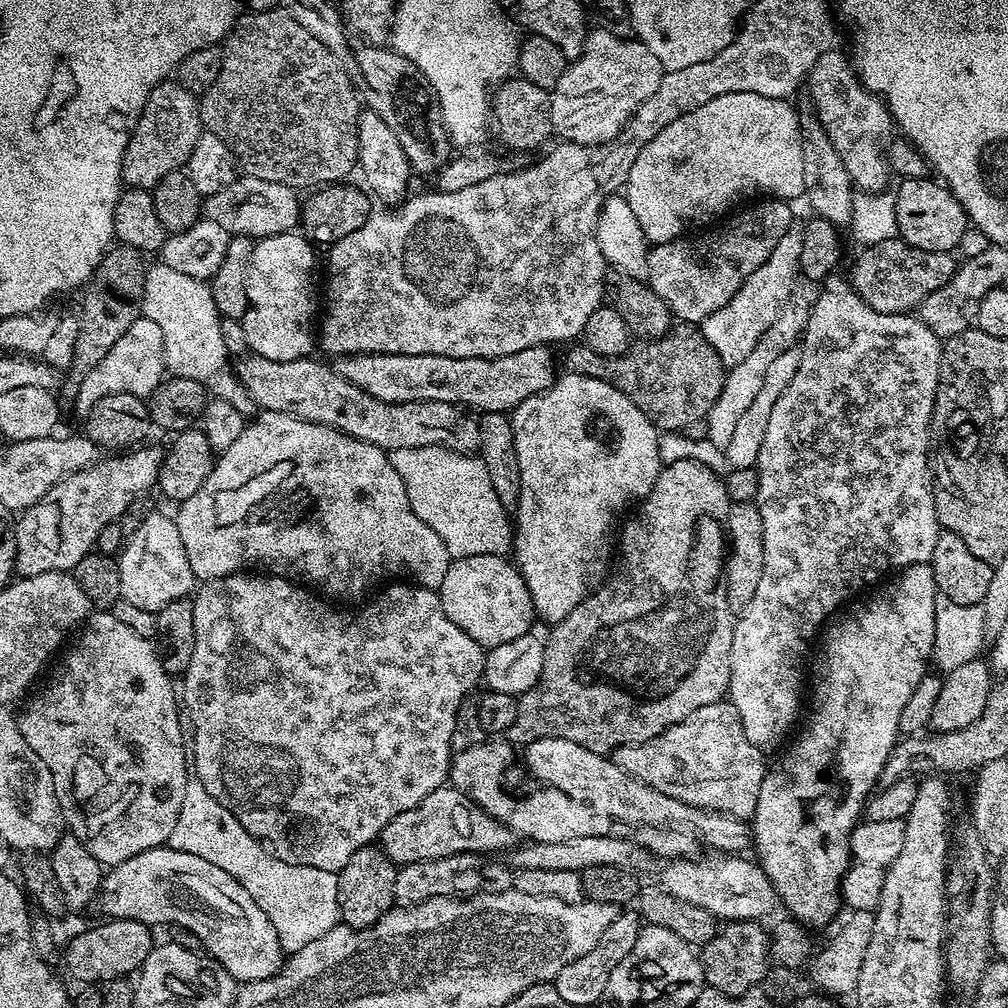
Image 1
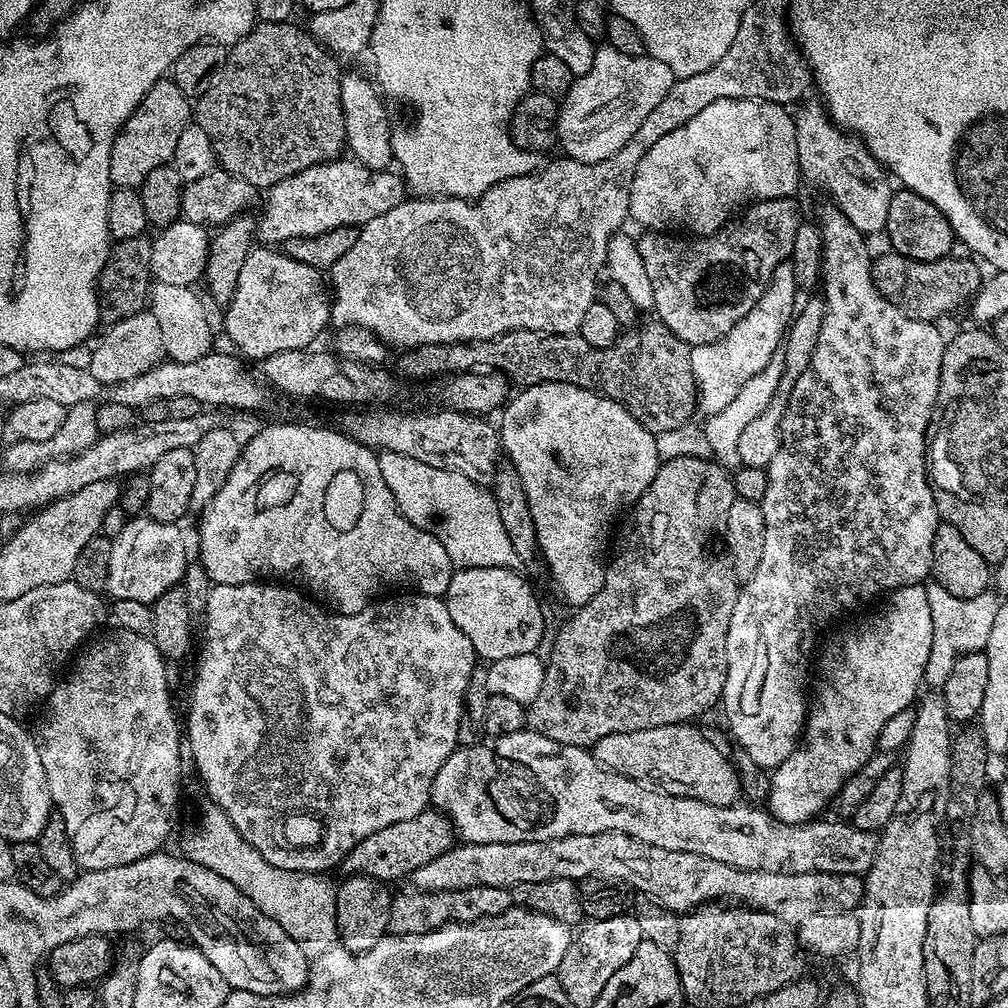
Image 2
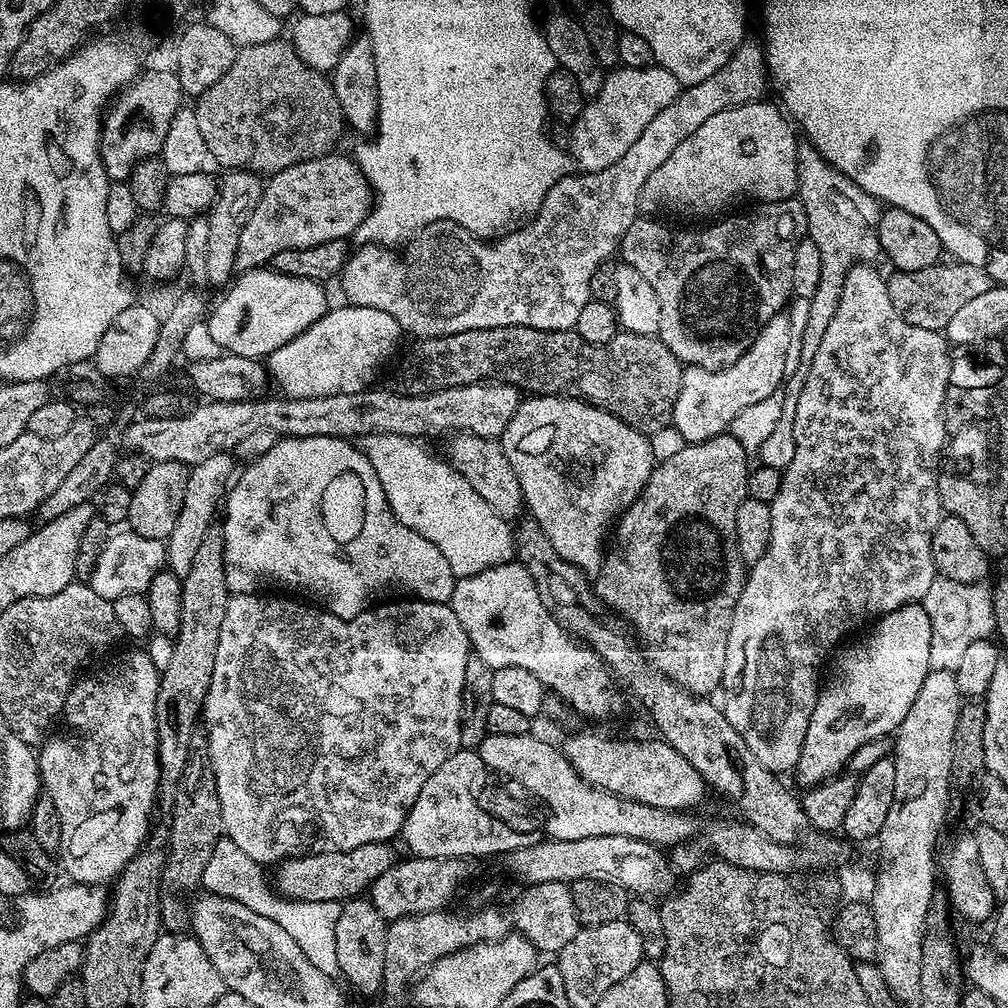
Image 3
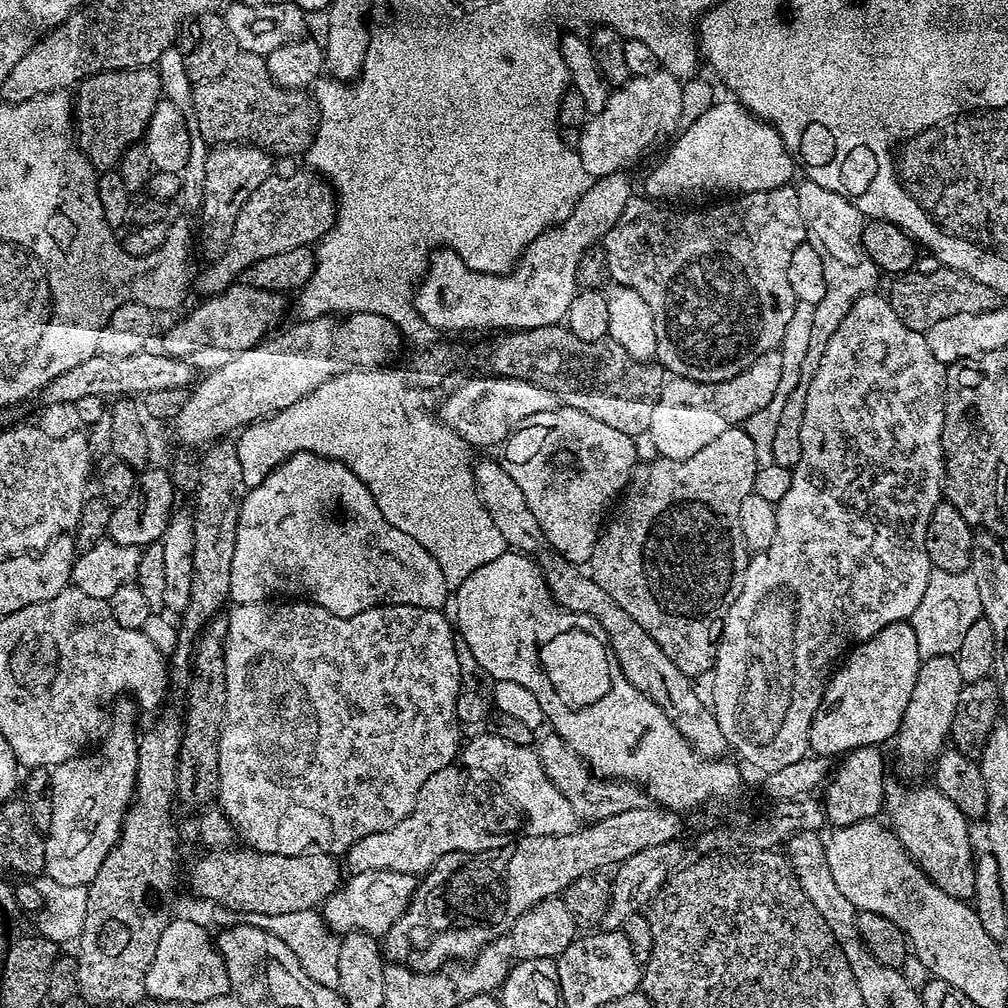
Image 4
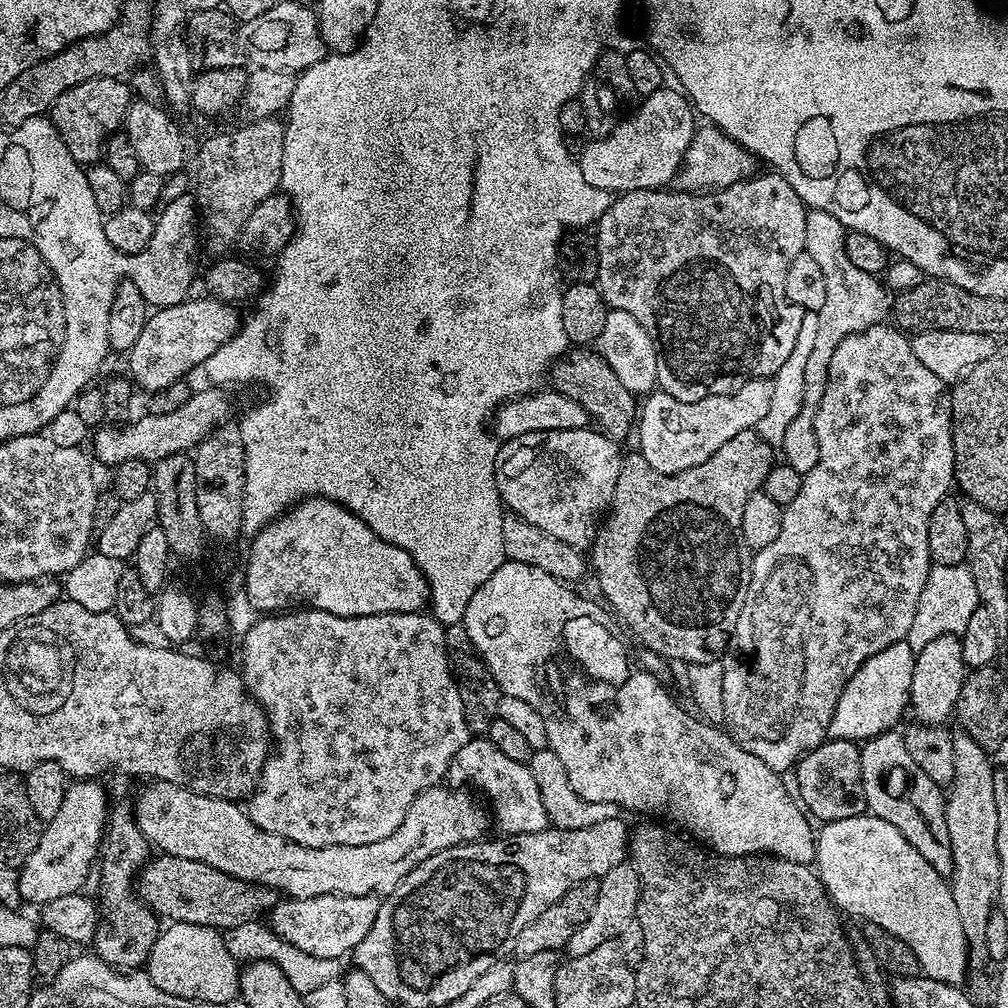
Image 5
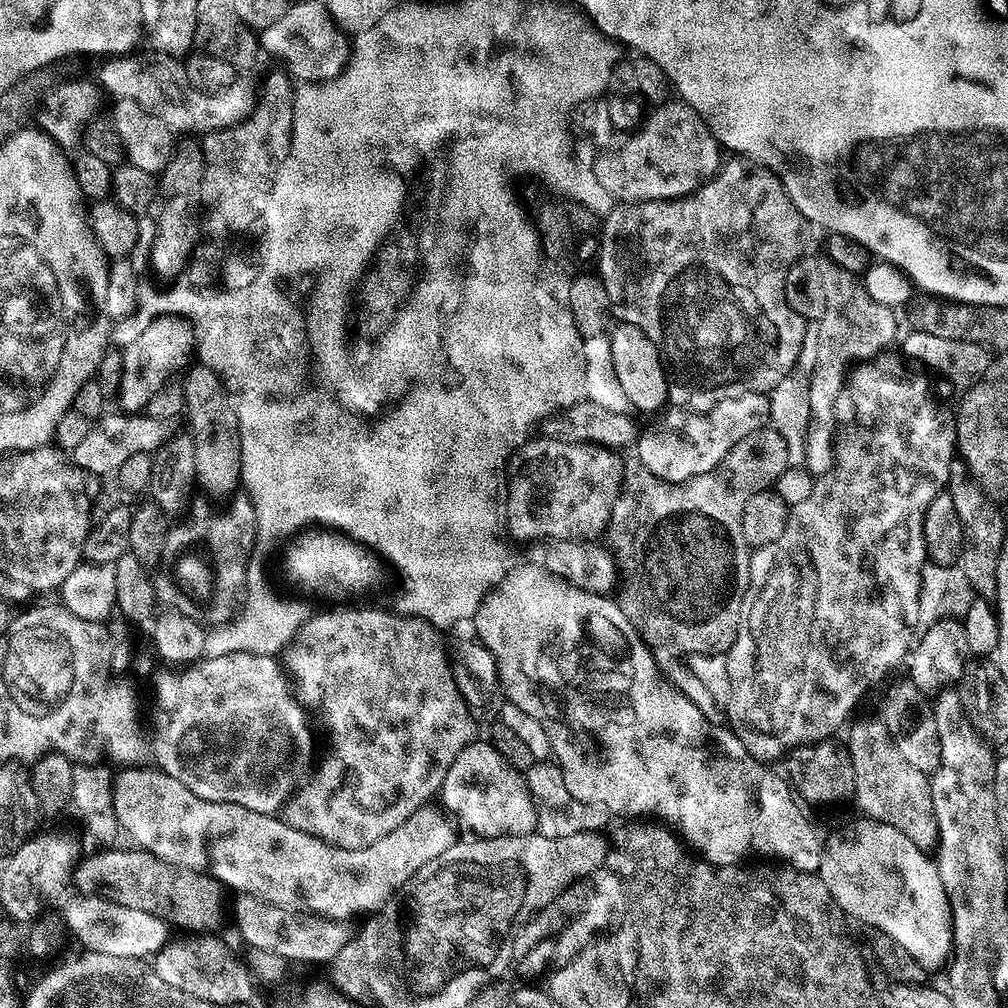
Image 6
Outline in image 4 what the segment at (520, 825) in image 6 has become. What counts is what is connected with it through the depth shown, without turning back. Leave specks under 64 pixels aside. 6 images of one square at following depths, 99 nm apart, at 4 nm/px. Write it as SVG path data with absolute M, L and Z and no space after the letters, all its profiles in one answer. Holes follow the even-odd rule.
M486 730L478 738L467 741L463 745L462 760L463 756L462 764L465 769L489 776L505 792L508 800L524 805L531 820L526 828L527 835L574 834L582 826L581 817L577 816L574 806L566 802L562 790L558 790L558 786L554 786L554 782L546 776L546 770L542 768L542 762L538 758L535 747L523 748L514 742L506 742L506 738L498 738L495 731ZM538 804L546 804L544 812L542 808L538 808Z

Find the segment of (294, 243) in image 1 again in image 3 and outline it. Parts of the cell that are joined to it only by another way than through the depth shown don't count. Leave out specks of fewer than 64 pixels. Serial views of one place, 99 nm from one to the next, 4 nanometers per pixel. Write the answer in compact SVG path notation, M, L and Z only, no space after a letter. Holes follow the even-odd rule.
M272 266L241 271L227 289L229 292L217 302L216 309L211 309L206 320L208 332L220 347L217 349L225 353L233 352L255 360L267 358L328 312L330 302L324 287L321 281L296 278L277 272Z

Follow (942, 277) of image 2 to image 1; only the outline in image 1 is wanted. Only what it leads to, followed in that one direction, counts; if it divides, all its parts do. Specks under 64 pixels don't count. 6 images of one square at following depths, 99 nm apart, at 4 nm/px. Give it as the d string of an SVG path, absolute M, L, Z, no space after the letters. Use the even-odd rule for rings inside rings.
M899 238L869 243L852 264L850 287L859 294L862 302L882 314L912 314L934 290L946 286L958 267L952 252L918 250Z

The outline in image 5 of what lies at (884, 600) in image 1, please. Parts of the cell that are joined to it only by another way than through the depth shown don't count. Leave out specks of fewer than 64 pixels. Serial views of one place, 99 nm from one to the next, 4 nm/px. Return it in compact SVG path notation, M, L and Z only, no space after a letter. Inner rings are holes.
M903 639L886 646L886 650L878 650L878 654L862 662L840 692L828 722L827 735L833 740L863 742L871 736L895 729L900 715L910 704L908 695L910 682L914 678L915 661L916 652Z

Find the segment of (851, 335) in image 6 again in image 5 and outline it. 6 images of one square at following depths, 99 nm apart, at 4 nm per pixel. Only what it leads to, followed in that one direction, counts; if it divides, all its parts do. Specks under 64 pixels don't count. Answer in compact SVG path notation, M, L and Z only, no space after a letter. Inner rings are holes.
M819 210L809 211L806 218L805 249L818 262L822 270L822 278L826 278L826 302L822 310L816 313L818 326L811 333L812 344L807 345L806 378L804 379L804 393L802 404L794 422L786 429L786 436L782 438L779 451L784 452L783 463L794 466L801 474L809 472L818 462L818 444L814 434L814 414L818 410L818 402L822 400L822 390L826 388L830 357L851 332L861 332L872 324L887 321L890 316L890 292L877 277L866 274L866 270L858 270L858 266L850 263L844 250L846 229L834 218L834 214Z

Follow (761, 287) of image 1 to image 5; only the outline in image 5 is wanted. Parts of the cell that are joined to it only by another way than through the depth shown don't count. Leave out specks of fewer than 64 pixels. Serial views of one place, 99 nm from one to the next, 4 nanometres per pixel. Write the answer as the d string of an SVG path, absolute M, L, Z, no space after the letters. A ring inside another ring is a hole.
M768 378L751 380L730 394L718 394L698 402L678 402L678 398L670 394L653 391L645 399L649 399L645 404L643 401L638 412L638 451L654 470L662 474L678 474L682 470L690 470L706 462L706 458L710 458L718 446L730 442L734 434L755 428L770 407L771 393L772 380Z

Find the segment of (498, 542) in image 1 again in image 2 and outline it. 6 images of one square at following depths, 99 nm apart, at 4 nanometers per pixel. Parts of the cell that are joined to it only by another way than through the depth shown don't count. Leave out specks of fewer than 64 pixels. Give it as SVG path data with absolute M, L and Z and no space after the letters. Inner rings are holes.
M380 452L378 470L382 470L382 478L386 478L386 486L390 486L390 494L394 494L400 513L414 526L434 534L442 546L446 546L446 554L450 554L456 568L491 568L515 569L520 564L518 554L514 554L514 546L510 546L510 537L502 527L502 518L498 515L496 499L485 485L470 482L457 472L451 472L438 466L430 466L426 462L418 462L418 458L406 458L406 454L397 452Z

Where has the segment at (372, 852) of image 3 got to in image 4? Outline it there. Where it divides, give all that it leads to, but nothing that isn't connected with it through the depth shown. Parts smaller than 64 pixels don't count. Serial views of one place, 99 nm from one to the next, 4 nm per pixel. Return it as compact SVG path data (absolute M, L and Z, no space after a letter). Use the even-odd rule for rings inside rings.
M247 846L240 847L238 852L232 852L233 850L212 850L204 856L196 865L192 868L192 873L189 874L188 880L192 883L192 892L196 896L201 896L204 900L213 900L216 904L221 904L224 908L229 908L232 912L249 912L253 918L259 918L262 916L281 916L282 914L294 914L295 912L310 912L319 909L323 905L325 900L334 895L340 888L342 883L342 875L340 876L340 864L335 855L326 852L314 852L311 854L305 854L302 856L283 856L282 854L266 854L265 852L254 852Z

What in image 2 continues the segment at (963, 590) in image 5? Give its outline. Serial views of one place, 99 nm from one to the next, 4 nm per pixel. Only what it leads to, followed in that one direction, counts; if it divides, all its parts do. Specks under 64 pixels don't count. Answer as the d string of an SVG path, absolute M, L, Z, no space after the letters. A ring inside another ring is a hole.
M935 582L927 585L927 598L930 601L934 636L931 638L931 650L924 680L927 685L929 683L936 688L942 688L954 666L966 653L983 651L987 639L990 638L999 599L991 591L975 595L970 599L958 598Z

